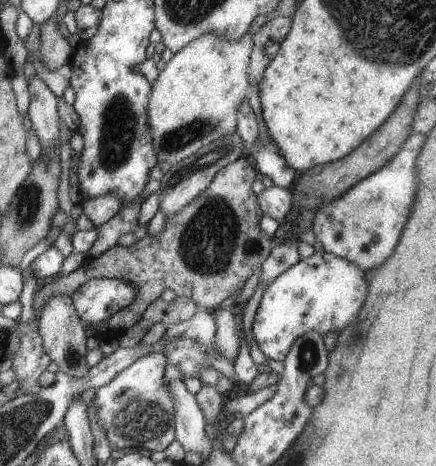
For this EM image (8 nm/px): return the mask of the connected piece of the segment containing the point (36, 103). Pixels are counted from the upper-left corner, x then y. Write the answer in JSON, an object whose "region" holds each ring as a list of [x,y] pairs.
{"region":[[[37,74],[28,79],[27,91],[29,93],[27,114],[31,122],[30,127],[34,130],[41,154],[44,157],[50,157],[60,143],[58,141],[60,121],[56,113],[57,99]]]}

